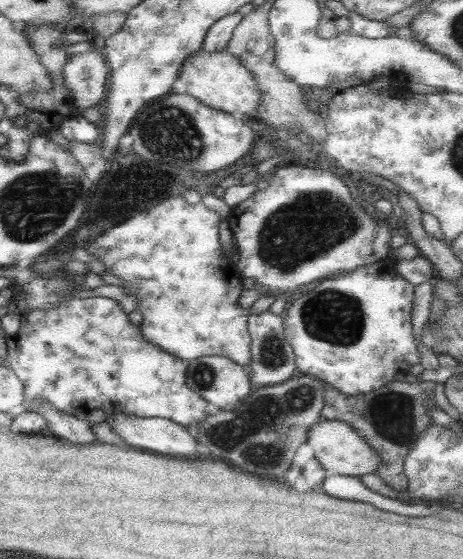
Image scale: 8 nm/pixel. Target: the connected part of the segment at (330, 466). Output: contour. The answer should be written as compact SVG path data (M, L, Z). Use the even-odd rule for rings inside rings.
M338 420L317 421L309 425L305 444L313 450L312 457L321 464L326 476L341 475L361 478L362 474L369 474L375 471L379 456L371 450L371 446L348 424Z

